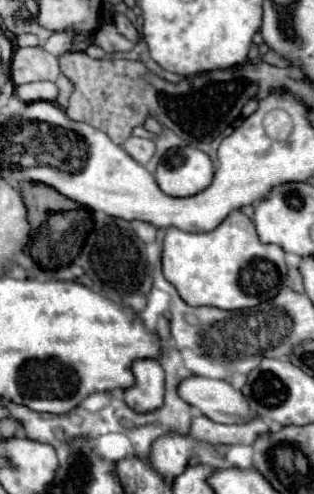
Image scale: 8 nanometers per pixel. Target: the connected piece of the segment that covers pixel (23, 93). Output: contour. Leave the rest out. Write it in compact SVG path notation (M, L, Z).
M32 82L30 86L26 86L26 84L18 86L16 96L24 102L36 102L36 100L54 102L58 96L58 88L52 82Z

